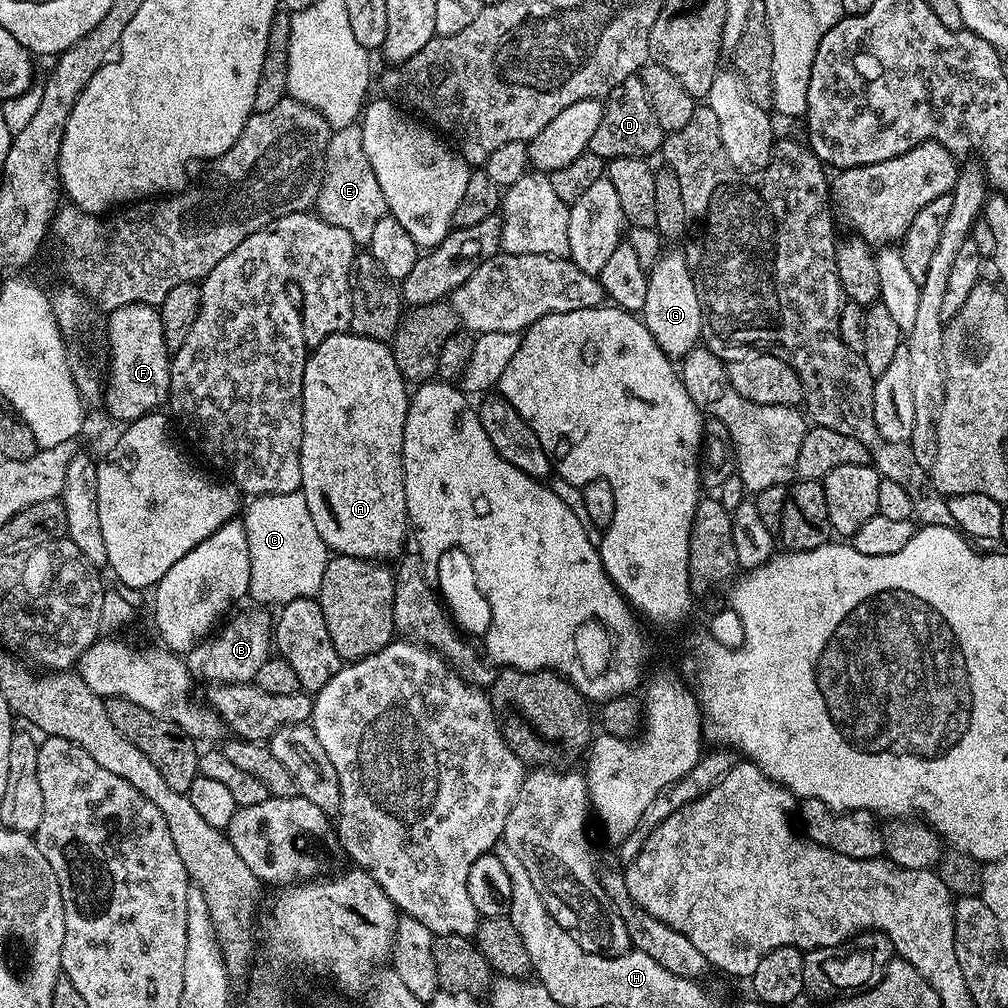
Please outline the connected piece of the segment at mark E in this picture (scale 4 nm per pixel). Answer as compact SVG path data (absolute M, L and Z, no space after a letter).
M356 124L335 129L325 144L324 179L320 182L314 208L326 222L342 226L358 246L367 246L370 234L374 234L374 226L378 226L378 218L388 212L382 186L378 186L378 178L366 158L366 150L362 150L362 134Z

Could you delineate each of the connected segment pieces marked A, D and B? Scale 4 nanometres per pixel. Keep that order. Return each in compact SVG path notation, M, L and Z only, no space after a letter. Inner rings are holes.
M351 331L339 332L326 338L317 348L309 351L308 361L304 367L304 381L302 382L302 446L300 447L302 482L300 487L306 498L306 510L310 510L310 518L314 518L314 530L318 530L322 542L333 553L341 556L362 557L388 562L391 556L397 555L396 557L399 557L405 551L405 549L403 550L404 539L407 536L409 539L410 525L408 523L408 511L406 510L402 438L406 426L409 399L409 385L394 362L391 347L383 340L371 340L365 336L357 336Z
M639 75L626 78L614 86L614 90L609 92L603 101L604 113L602 122L598 122L598 130L594 130L594 138L590 138L588 151L593 152L595 156L600 156L605 162L614 158L641 158L651 157L651 152L659 153L664 143L665 133L650 106L650 98L646 92L646 86L640 81Z
M254 608L252 612L244 612L234 617L221 627L222 632L217 631L187 653L186 663L193 677L205 676L216 684L243 684L255 681L258 667L268 660L272 652L274 624L271 614L269 616L266 612L269 611Z

